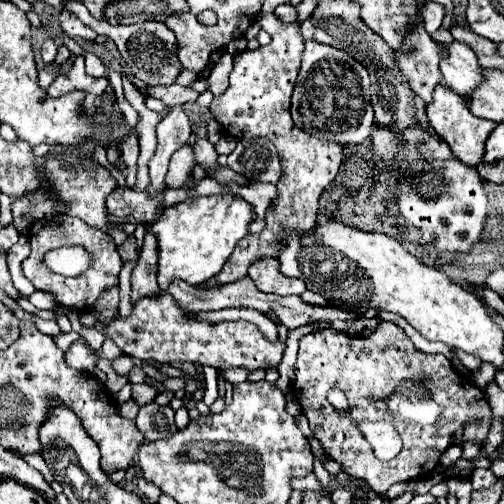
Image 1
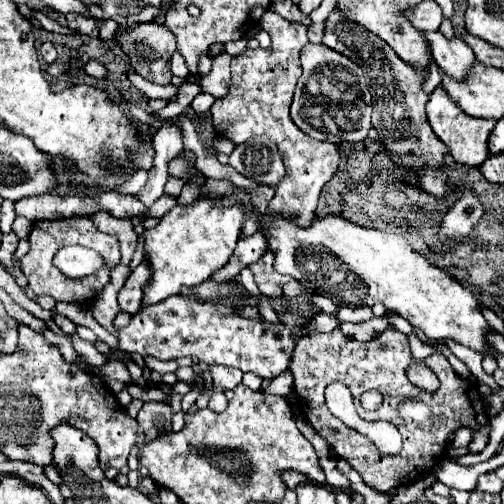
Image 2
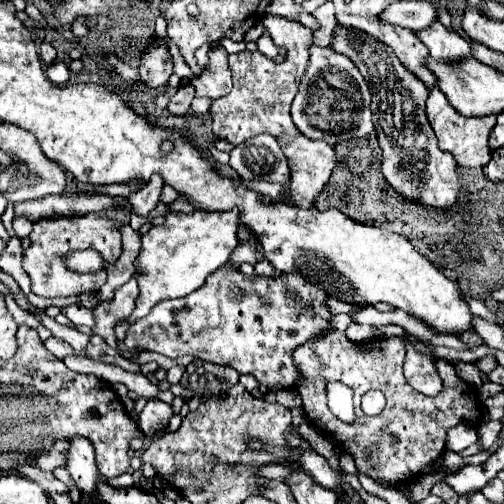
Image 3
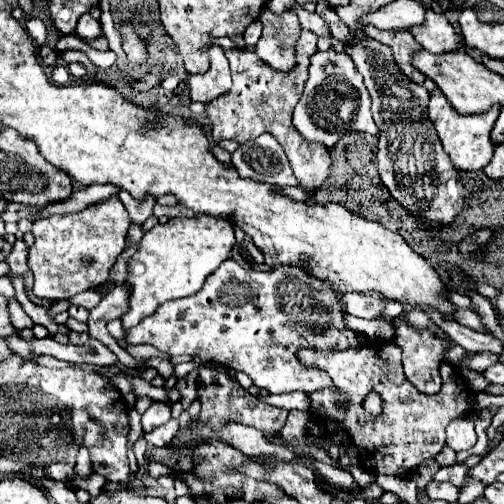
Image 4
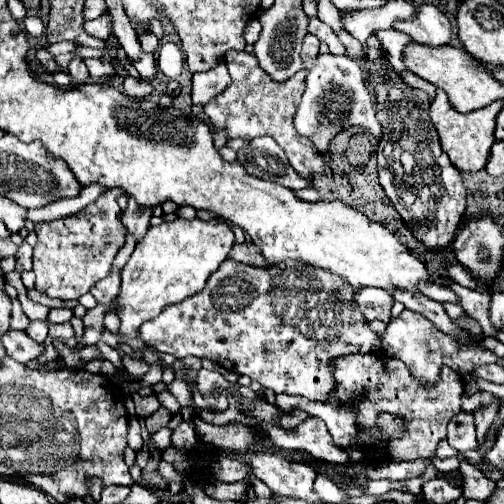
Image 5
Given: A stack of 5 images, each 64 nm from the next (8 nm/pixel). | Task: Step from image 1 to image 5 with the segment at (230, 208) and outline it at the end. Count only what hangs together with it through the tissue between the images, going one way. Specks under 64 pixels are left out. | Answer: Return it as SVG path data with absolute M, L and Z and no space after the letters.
M176 218L160 226L150 226L148 236L136 244L132 258L122 270L122 286L116 296L120 336L136 338L140 326L156 318L166 306L178 304L188 296L200 292L212 272L228 258L234 246L234 232L222 220L186 220Z

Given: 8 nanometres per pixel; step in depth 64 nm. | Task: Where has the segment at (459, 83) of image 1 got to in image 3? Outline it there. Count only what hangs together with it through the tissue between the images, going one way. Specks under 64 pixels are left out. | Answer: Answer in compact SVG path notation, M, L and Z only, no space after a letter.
M438 20L426 30L416 32L416 36L436 60L462 60L464 56L470 56L468 40L458 36L452 28L446 28Z

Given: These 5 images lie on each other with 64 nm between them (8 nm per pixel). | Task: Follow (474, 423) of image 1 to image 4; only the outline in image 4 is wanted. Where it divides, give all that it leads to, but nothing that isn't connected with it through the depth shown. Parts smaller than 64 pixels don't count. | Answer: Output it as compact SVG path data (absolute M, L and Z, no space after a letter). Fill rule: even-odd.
M392 342L372 344L368 348L346 348L332 352L298 352L304 364L316 364L324 368L332 382L340 382L340 392L346 398L346 408L350 408L350 420L346 414L336 408L336 388L324 388L310 396L314 412L326 418L334 418L342 422L350 434L350 442L358 448L360 458L368 472L372 474L388 474L402 476L414 472L422 462L432 460L442 446L446 444L446 426L456 416L466 416L468 396L466 396L466 380L460 372L454 370L452 364L442 364L442 388L438 394L430 396L416 390L402 372L400 348ZM376 392L382 396L382 416L372 416L364 410L366 394Z

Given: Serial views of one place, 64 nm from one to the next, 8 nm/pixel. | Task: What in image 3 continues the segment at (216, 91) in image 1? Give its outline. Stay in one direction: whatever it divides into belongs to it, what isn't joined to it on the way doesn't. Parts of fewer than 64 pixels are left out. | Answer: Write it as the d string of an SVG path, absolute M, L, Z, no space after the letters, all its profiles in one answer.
M218 46L208 50L208 66L200 76L194 76L190 84L196 88L196 96L216 100L232 90L232 78L228 68L228 52Z

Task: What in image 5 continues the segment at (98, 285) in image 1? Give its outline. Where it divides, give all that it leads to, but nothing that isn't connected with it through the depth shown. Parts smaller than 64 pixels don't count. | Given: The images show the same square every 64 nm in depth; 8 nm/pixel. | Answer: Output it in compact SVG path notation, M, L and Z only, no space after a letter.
M110 188L102 192L98 200L86 206L82 212L50 222L36 224L38 244L34 248L34 274L36 290L48 294L50 298L78 300L86 294L98 280L106 278L112 268L112 260L124 246L124 226L120 224L122 210L116 204L118 196L124 194L120 188Z

